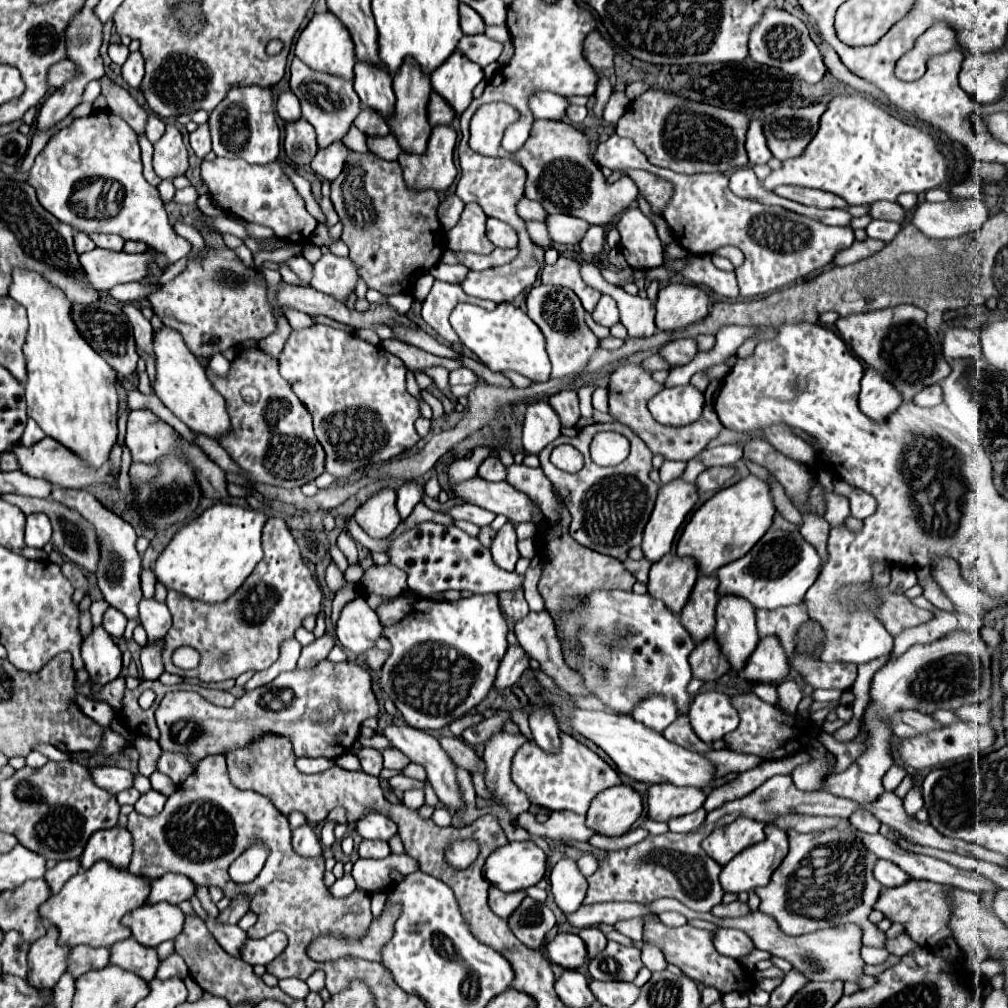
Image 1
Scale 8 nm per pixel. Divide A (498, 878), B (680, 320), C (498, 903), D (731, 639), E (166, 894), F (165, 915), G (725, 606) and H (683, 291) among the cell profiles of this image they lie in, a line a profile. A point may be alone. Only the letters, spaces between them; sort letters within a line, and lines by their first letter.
A
B H
C
D G
E
F

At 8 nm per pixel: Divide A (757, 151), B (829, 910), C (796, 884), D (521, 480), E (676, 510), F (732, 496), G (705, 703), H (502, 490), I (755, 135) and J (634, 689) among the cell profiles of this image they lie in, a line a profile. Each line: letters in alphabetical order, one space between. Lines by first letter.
A I
B C
D
E
F
G
H
J

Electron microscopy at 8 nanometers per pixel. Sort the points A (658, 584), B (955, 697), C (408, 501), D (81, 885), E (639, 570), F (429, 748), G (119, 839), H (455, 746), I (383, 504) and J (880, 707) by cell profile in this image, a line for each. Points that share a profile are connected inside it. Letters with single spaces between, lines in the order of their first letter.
A
B J
C
D
E
F
G
H
I

